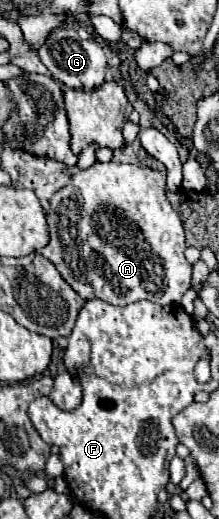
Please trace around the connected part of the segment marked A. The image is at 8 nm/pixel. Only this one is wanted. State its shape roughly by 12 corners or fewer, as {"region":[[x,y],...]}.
{"region":[[93,163],[39,249],[83,297],[181,303],[165,173]]}

